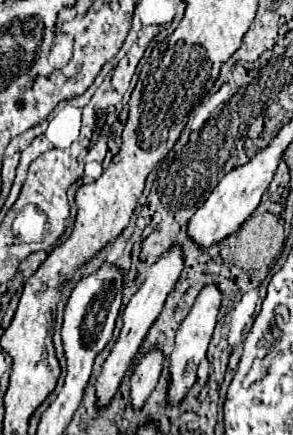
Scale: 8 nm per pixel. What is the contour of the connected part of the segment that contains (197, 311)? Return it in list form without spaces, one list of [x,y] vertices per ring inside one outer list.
[[[215,285],[203,287],[203,291],[199,293],[191,313],[185,317],[185,321],[177,329],[175,347],[169,355],[169,387],[167,387],[167,405],[169,407],[179,405],[197,379],[197,367],[199,367],[201,359],[205,359],[207,345],[209,345],[209,339],[211,339],[213,329],[215,329],[215,319],[217,319],[217,313],[219,313],[221,299],[223,299],[223,295]]]

